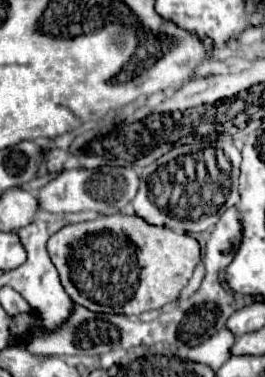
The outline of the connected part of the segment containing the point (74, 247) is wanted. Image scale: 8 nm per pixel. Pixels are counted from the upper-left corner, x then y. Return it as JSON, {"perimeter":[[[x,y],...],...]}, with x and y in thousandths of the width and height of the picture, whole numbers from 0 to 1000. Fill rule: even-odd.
{"perimeter":[[[404,570],[366,586],[253,597],[185,634],[177,660],[268,793],[366,830],[419,814],[419,830],[464,836],[532,836],[540,825],[608,820],[623,804],[668,798],[751,698],[751,645],[721,623],[555,597],[509,570]]]}

